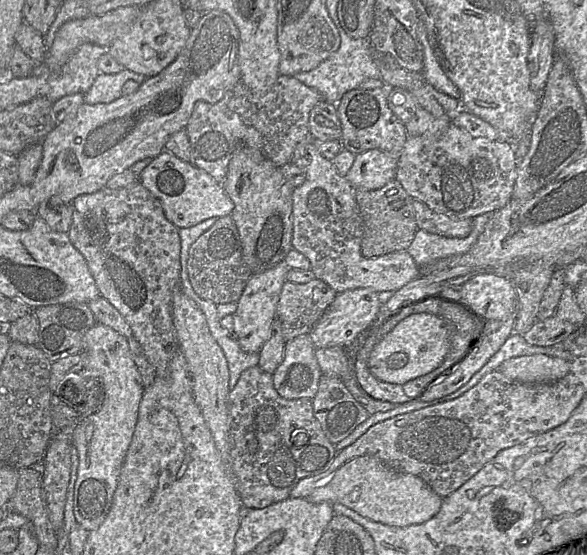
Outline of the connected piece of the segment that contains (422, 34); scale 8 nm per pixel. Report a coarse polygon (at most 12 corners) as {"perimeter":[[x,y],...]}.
{"perimeter":[[417,23],[423,47],[420,72],[436,90],[460,101],[460,92],[446,76],[429,44],[424,23]]}

